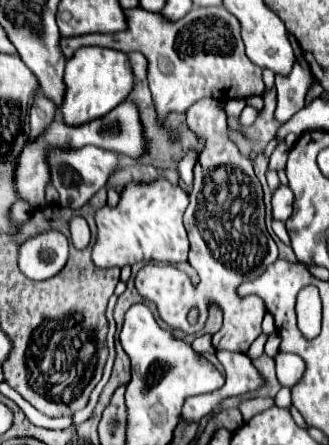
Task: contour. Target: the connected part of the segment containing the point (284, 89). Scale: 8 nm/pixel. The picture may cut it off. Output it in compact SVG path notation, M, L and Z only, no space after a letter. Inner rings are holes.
M297 62L289 72L289 76L275 74L275 88L277 88L275 118L281 124L287 122L295 112L299 112L305 106L305 94L311 82L313 82L311 74L307 74Z

